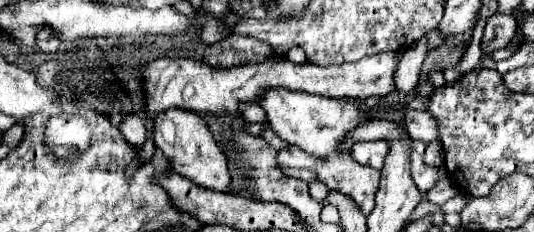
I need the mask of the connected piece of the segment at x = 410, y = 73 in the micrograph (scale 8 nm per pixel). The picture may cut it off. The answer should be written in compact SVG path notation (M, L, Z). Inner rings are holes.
M421 38L413 48L401 54L395 68L395 88L403 94L413 94L417 90L417 80L421 74L421 64L427 56L427 38Z

